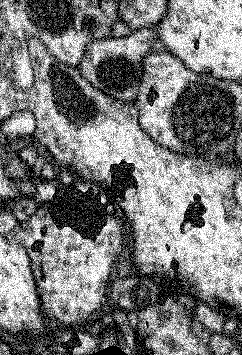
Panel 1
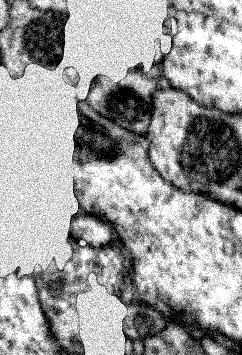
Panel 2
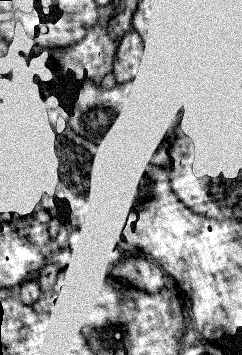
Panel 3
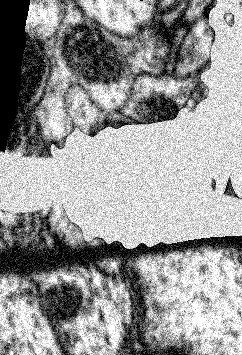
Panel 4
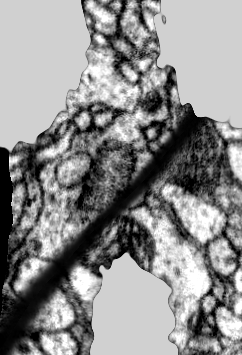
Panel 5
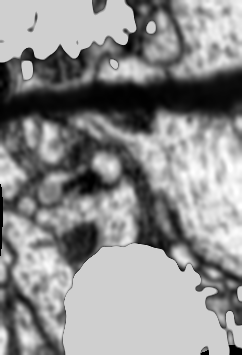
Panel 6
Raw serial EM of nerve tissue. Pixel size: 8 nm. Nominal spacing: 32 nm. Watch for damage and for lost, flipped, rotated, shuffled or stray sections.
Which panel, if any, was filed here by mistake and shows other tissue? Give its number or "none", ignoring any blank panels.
5

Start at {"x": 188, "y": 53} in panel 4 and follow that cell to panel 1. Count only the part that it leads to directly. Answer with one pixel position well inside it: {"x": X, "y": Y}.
{"x": 144, "y": 6}

